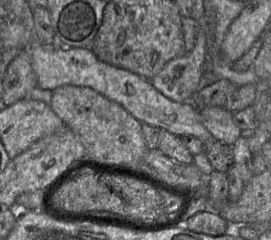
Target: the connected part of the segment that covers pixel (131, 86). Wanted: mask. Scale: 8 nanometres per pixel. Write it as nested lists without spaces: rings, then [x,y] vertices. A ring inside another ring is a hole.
[[[33,39],[26,51],[28,51],[31,58],[33,70],[36,74],[37,86],[42,89],[53,91],[64,85],[89,87],[106,98],[120,104],[141,123],[158,127],[179,137],[193,136],[198,138],[204,144],[204,152],[205,146],[211,146],[216,141],[200,121],[198,108],[194,104],[191,102],[177,103],[168,99],[153,86],[149,79],[99,60],[91,47],[60,49],[52,45],[45,45],[37,39]]]

